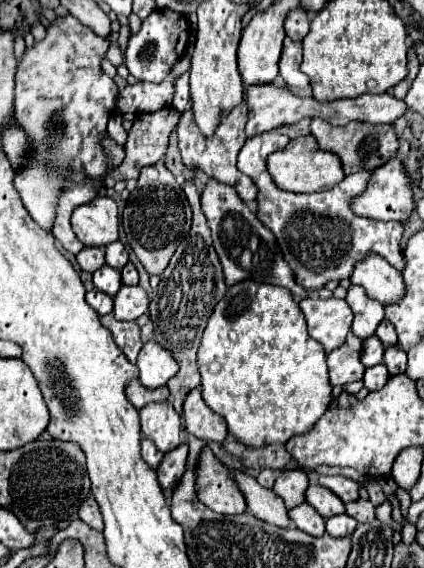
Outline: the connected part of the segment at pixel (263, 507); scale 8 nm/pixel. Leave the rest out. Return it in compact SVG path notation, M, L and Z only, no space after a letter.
M228 469L228 473L234 479L234 483L238 485L238 489L242 491L246 505L248 505L246 511L250 515L254 515L266 523L272 523L276 527L288 527L290 525L288 511L286 511L282 499L278 499L278 495L272 489L258 485L254 477L250 477L242 471Z

